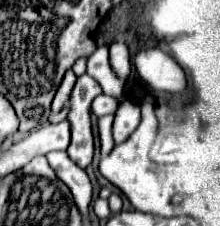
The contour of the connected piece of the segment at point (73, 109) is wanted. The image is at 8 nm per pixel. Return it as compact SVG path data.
M88 73L80 75L72 95L70 95L70 111L68 121L72 123L72 143L68 147L70 159L86 169L94 157L94 133L92 133L92 111L90 105L96 95L102 93L102 87Z

